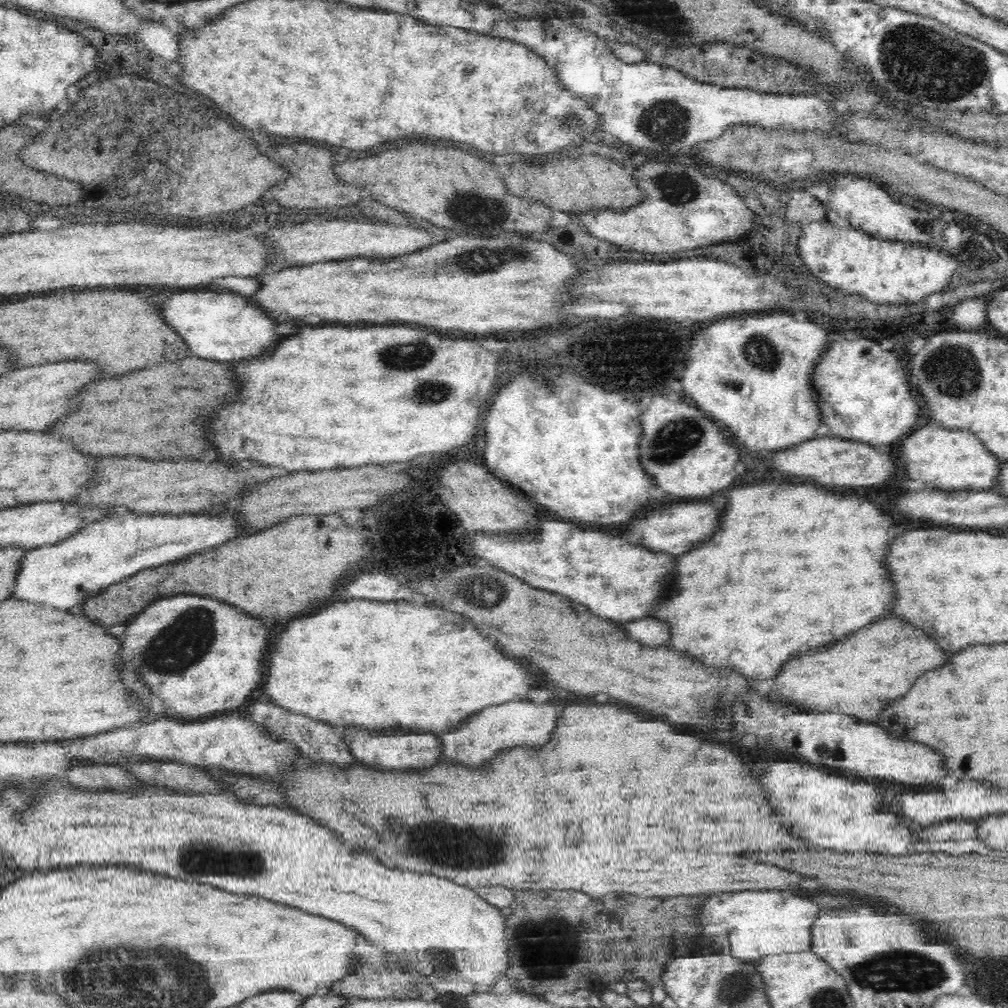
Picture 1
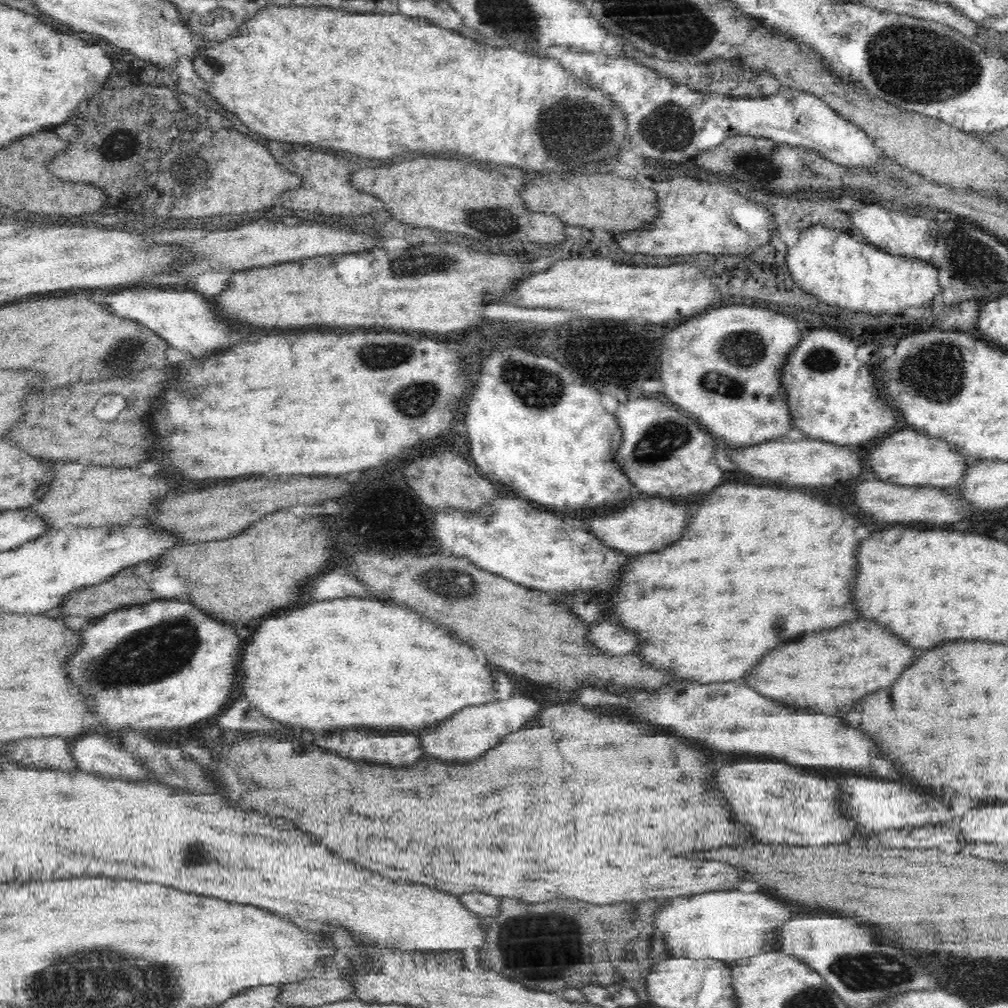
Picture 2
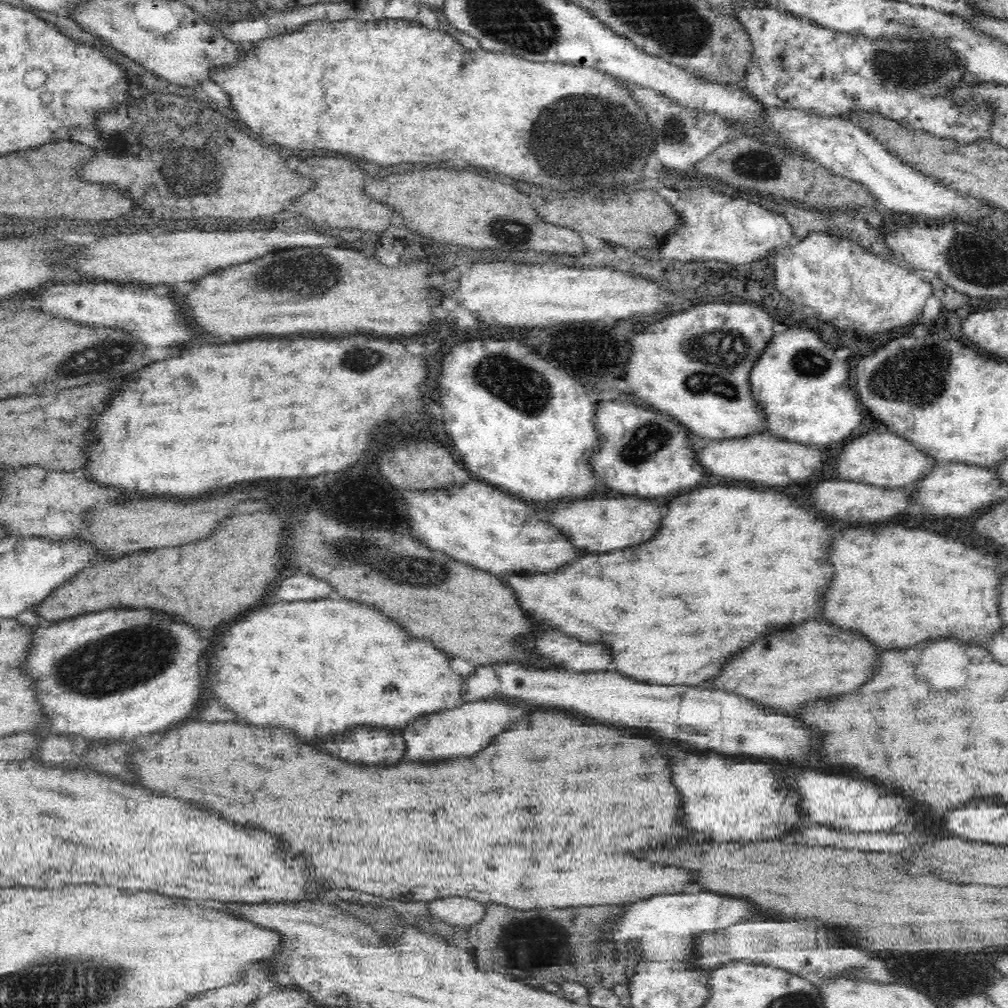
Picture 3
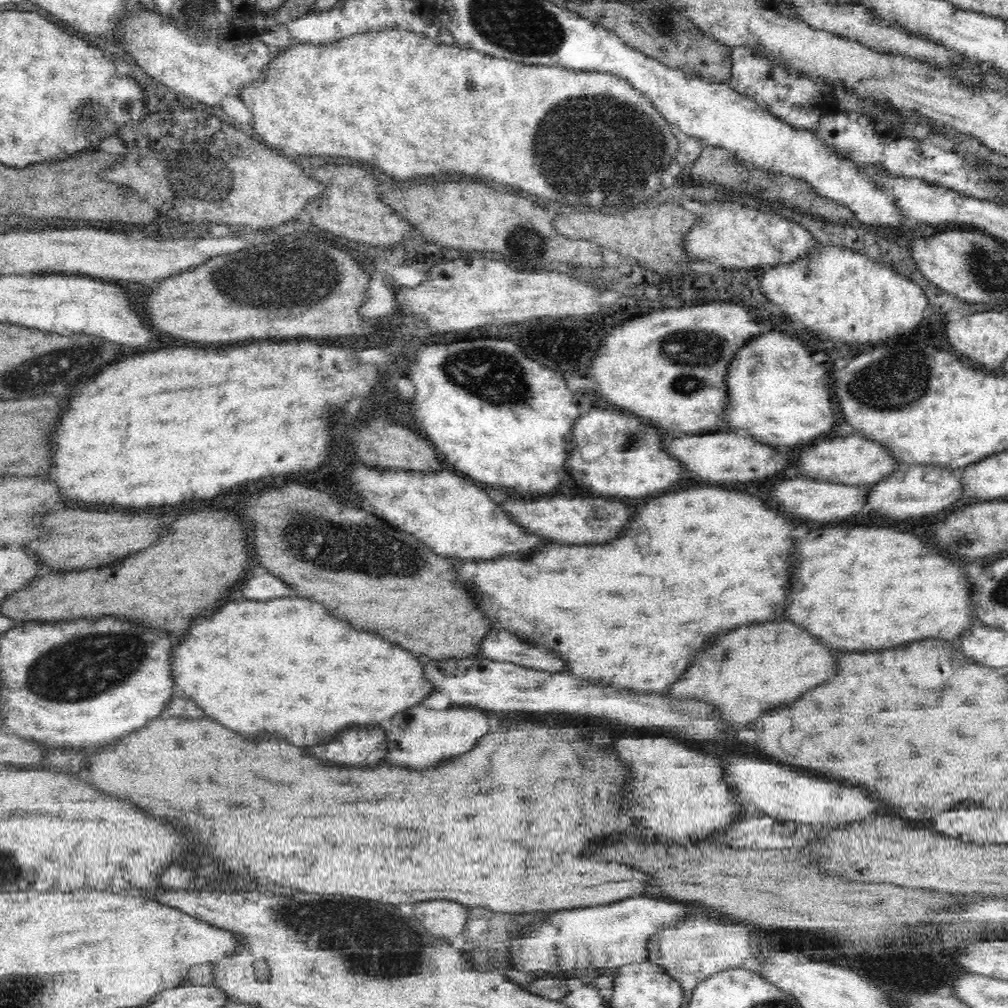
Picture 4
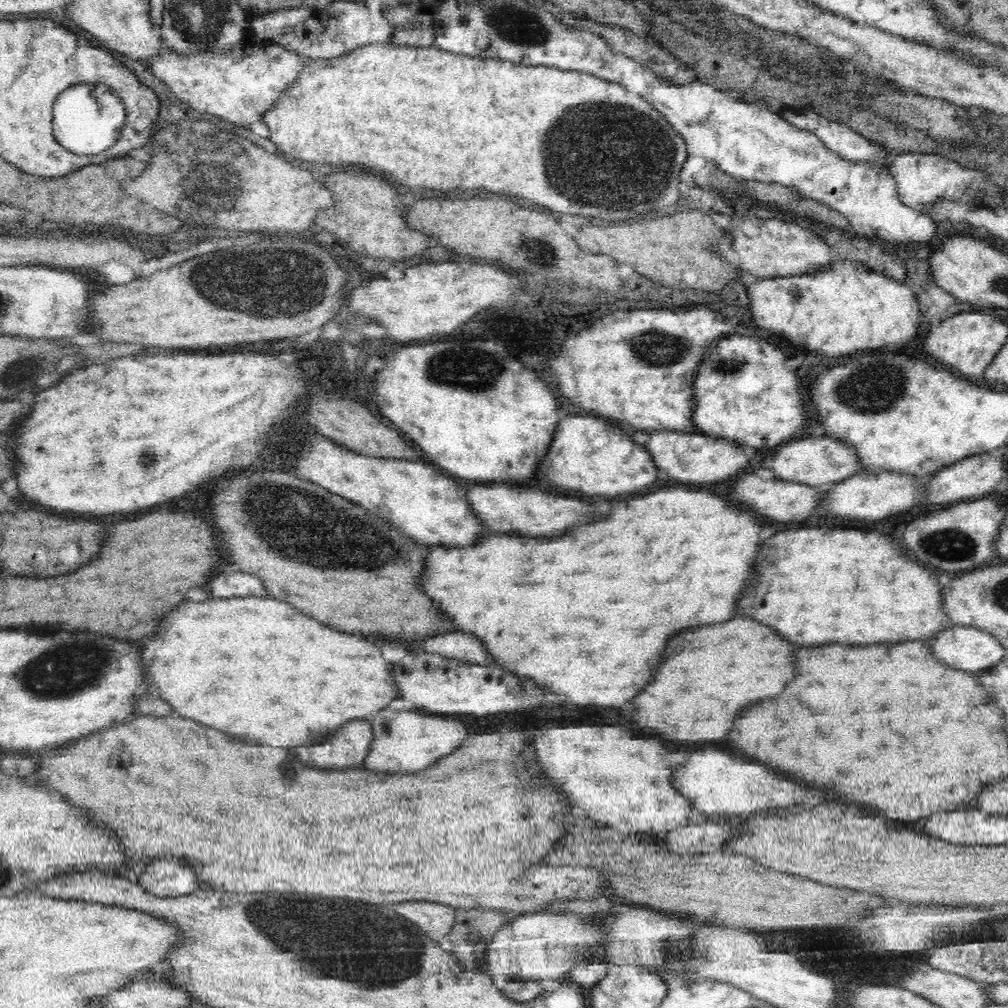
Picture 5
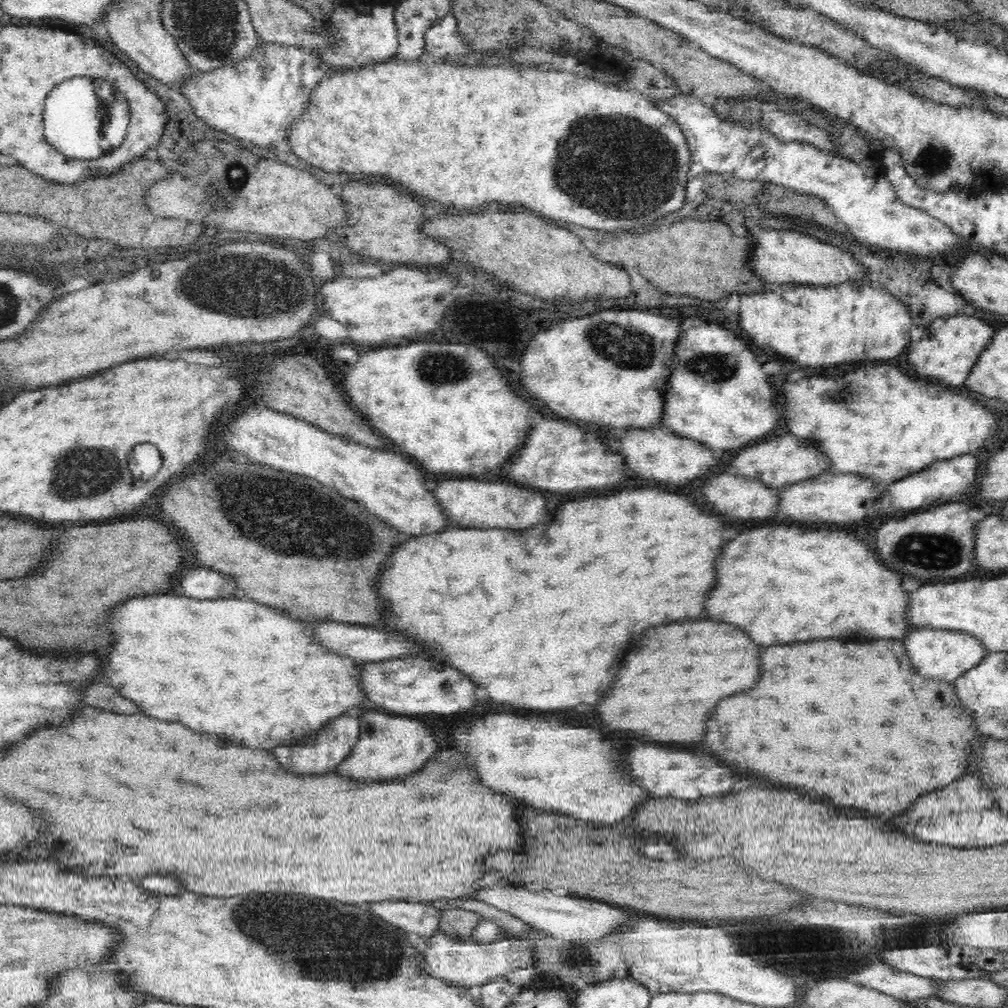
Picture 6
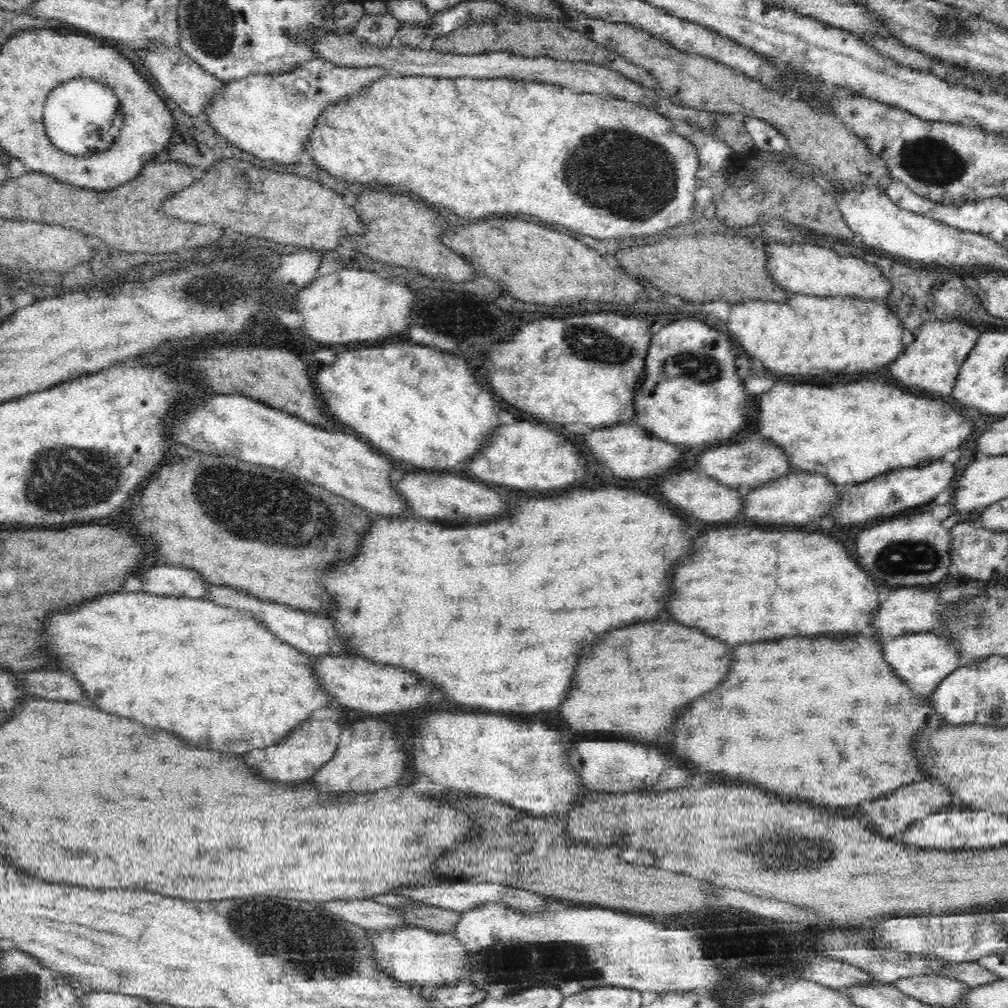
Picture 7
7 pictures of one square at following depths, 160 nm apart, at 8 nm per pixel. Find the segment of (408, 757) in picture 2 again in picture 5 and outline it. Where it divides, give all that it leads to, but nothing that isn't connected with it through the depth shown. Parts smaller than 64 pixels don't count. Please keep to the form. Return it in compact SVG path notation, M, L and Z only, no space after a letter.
M364 720L344 724L326 744L300 746L292 752L314 768L362 768L374 742L374 730Z

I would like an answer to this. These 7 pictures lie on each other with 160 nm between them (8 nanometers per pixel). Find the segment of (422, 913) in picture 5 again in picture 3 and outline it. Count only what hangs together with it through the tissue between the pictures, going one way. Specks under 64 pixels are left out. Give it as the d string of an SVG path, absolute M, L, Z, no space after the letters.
M438 898L430 902L430 913L436 920L454 928L468 928L487 916L486 904L472 898Z

